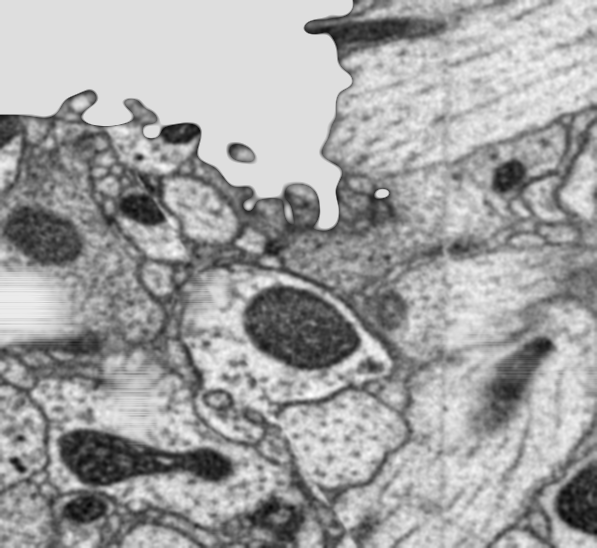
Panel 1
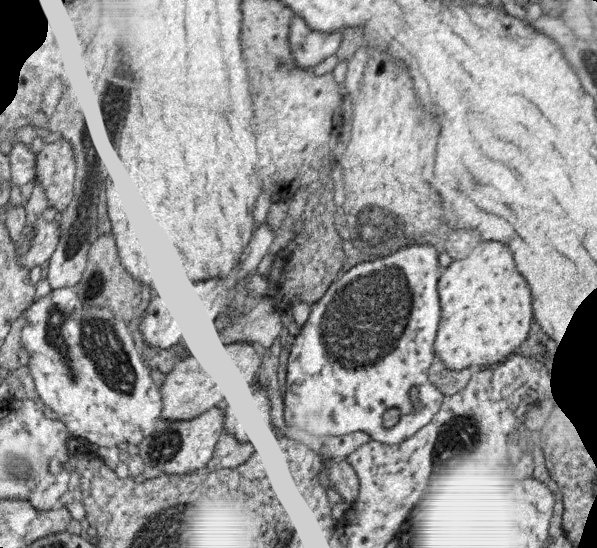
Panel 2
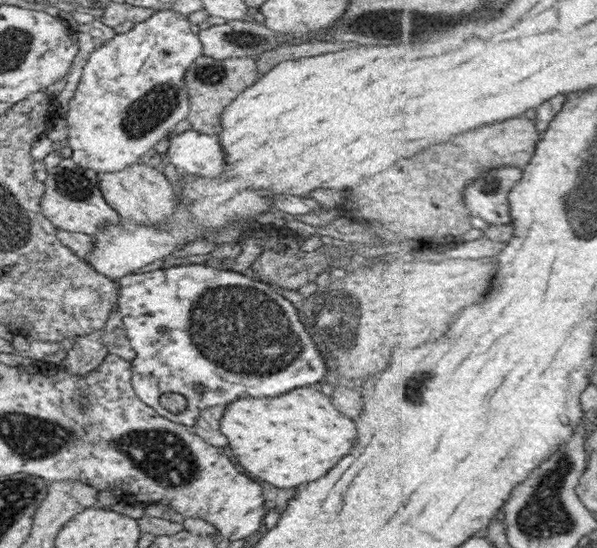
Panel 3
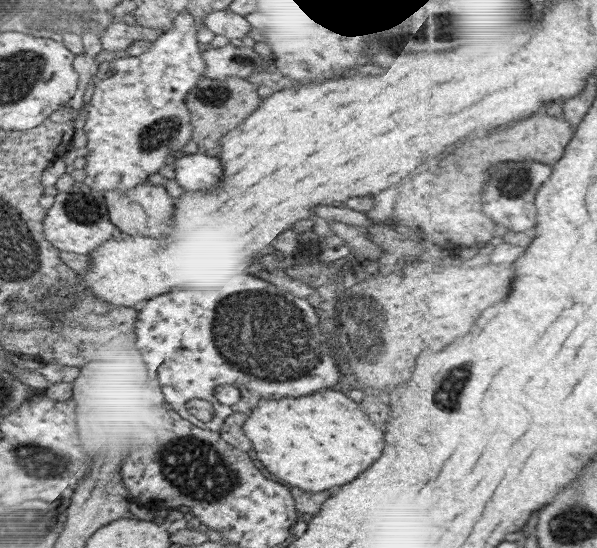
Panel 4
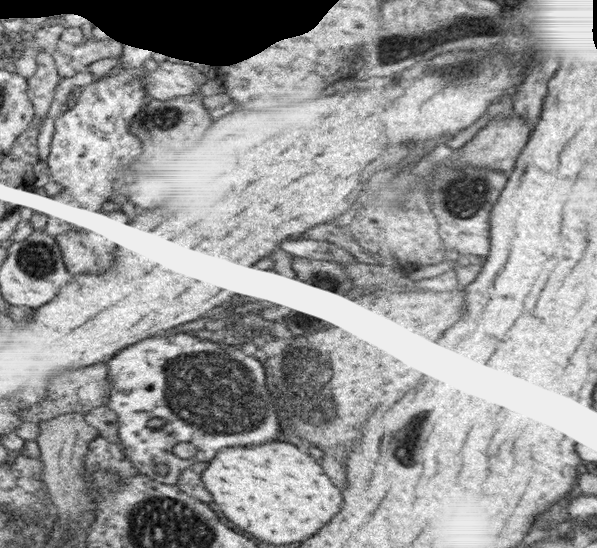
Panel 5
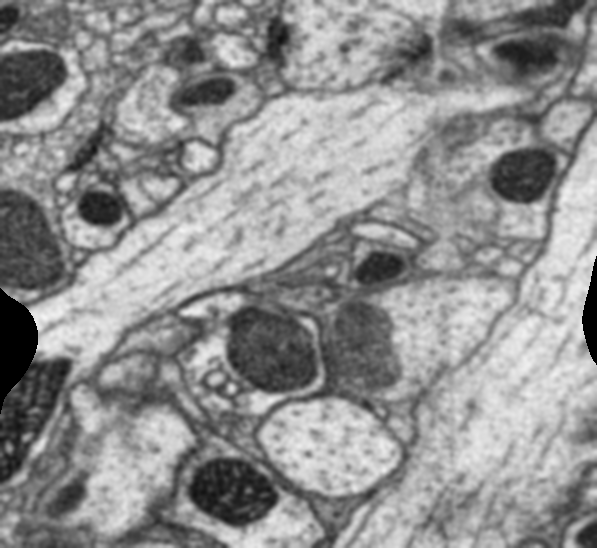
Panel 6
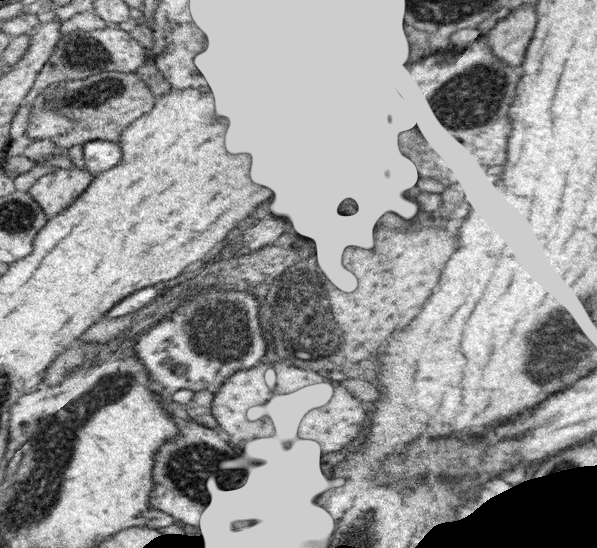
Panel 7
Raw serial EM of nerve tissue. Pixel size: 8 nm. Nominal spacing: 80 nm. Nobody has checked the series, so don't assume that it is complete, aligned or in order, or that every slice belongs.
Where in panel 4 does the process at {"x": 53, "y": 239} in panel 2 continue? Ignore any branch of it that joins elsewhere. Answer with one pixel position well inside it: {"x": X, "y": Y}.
{"x": 227, "y": 23}

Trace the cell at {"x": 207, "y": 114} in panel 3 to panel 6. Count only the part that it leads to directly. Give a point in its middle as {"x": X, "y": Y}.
{"x": 214, "y": 101}

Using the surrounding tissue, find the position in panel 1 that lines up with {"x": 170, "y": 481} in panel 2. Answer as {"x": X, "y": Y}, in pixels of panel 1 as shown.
{"x": 101, "y": 220}

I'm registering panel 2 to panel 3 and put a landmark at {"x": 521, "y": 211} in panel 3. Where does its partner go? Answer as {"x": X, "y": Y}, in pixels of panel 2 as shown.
{"x": 332, "y": 23}

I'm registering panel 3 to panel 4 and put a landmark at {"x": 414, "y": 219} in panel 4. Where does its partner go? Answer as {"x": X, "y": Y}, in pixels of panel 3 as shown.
{"x": 387, "y": 215}

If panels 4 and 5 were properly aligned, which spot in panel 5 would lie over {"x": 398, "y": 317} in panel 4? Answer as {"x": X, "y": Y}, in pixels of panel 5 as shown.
{"x": 350, "y": 370}

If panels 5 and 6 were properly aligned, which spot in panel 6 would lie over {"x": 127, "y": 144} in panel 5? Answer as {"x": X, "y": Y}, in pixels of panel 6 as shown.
{"x": 188, "y": 116}

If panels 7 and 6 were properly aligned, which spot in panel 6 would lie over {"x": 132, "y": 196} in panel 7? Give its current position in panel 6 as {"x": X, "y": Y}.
{"x": 214, "y": 200}

